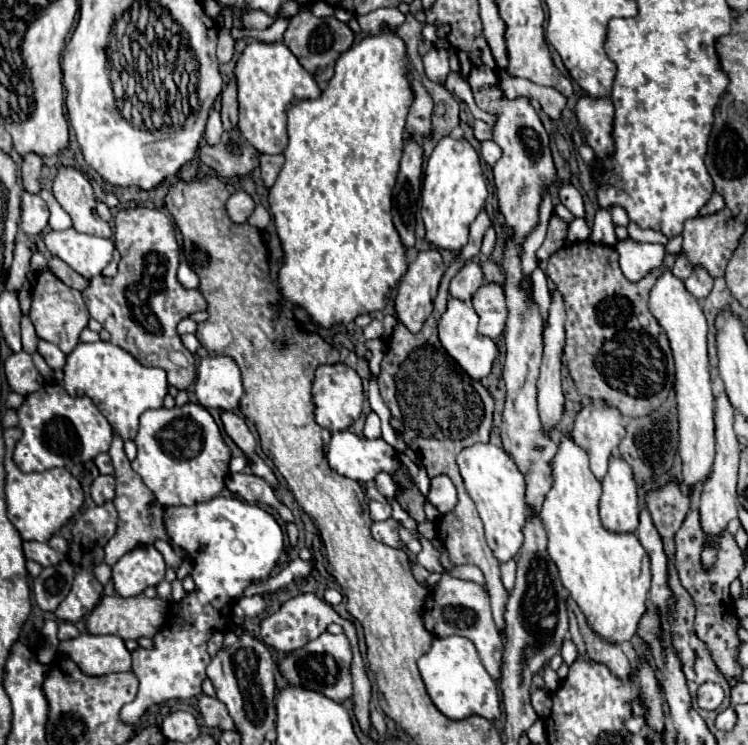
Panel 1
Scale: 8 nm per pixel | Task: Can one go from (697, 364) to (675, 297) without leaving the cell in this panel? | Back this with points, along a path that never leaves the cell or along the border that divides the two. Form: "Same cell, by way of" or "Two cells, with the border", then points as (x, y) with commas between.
Same cell, by way of (701, 362)

